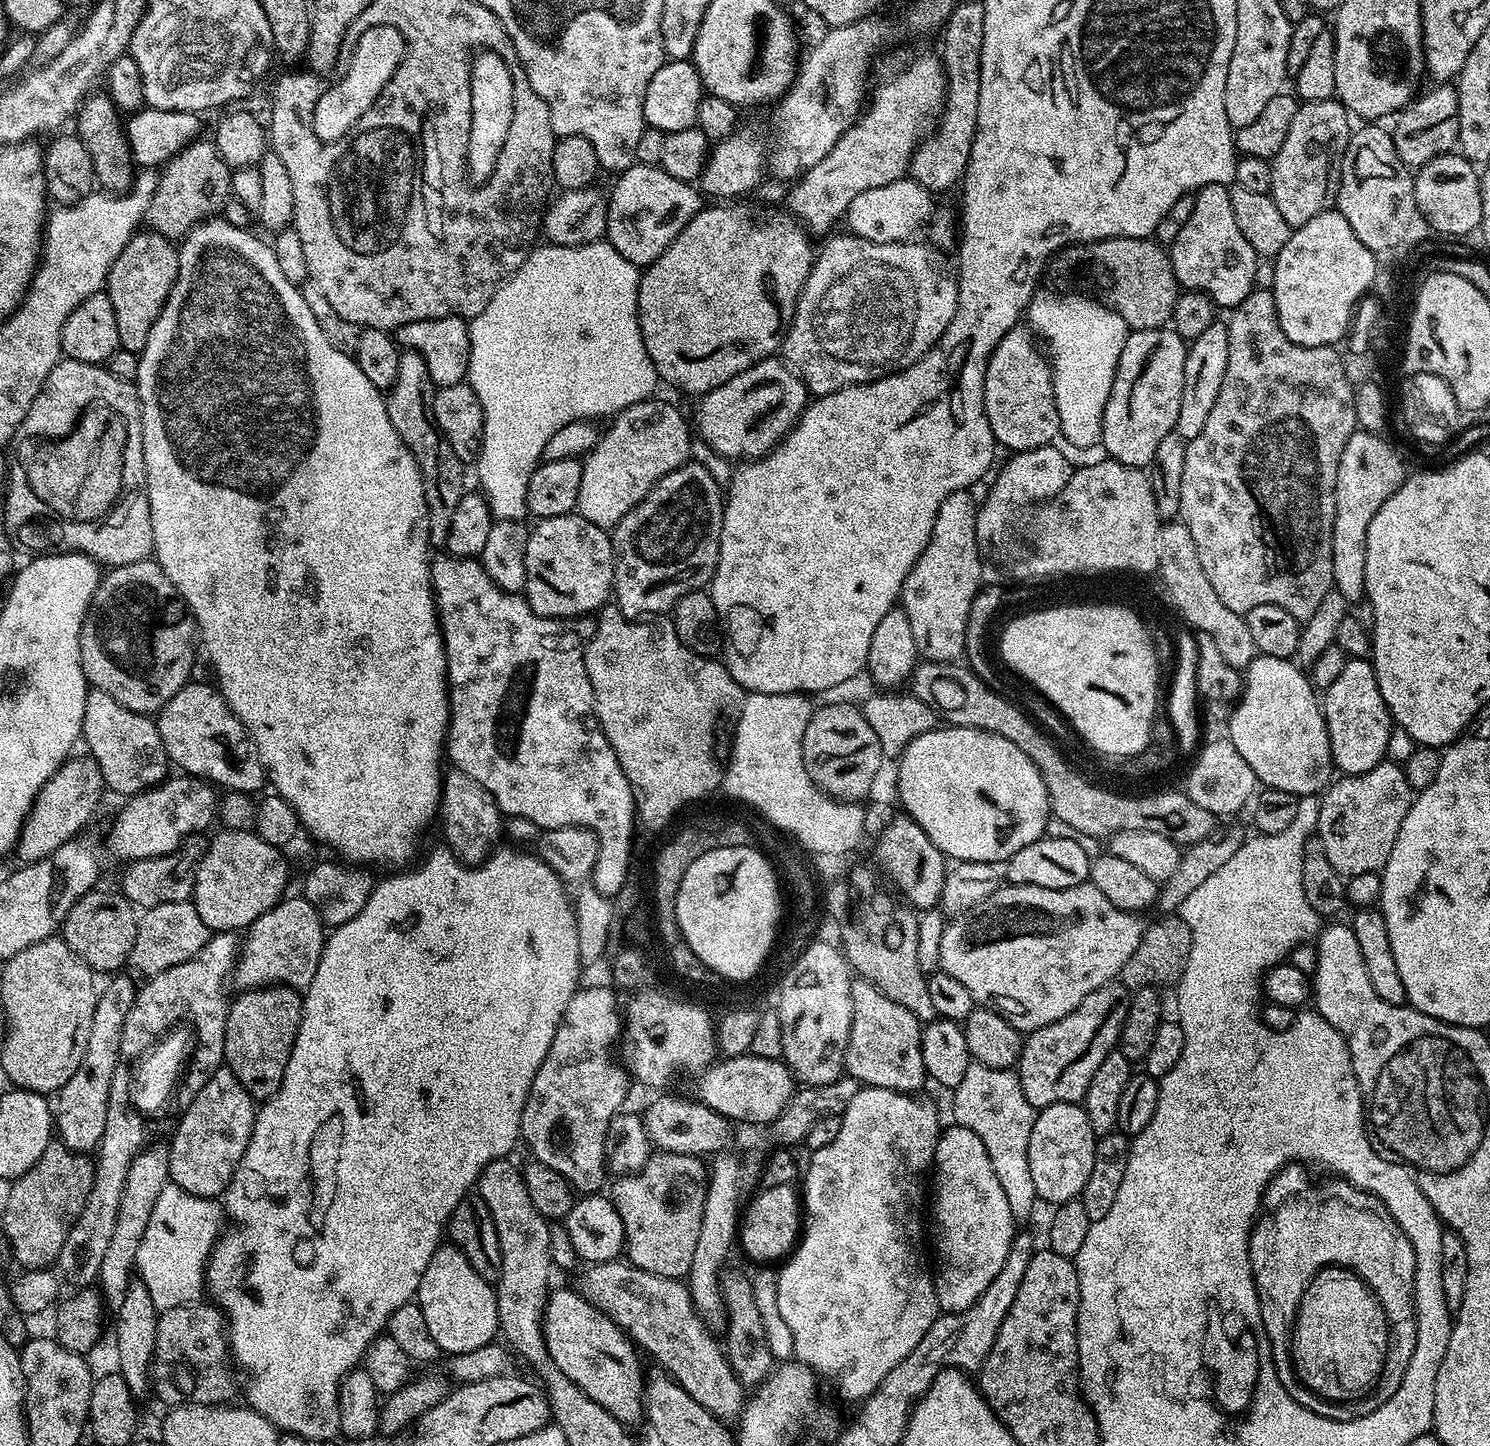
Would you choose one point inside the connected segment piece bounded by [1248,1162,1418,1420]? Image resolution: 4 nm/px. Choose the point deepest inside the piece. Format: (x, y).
(1303, 1227)

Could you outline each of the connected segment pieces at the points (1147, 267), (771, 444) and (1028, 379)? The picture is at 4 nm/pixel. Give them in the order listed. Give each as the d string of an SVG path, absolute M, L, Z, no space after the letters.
M1112 236L1108 240L1081 242L1065 247L1055 257L1055 264L1064 276L1076 276L1079 272L1089 276L1100 303L1115 308L1129 329L1137 332L1165 327L1182 293L1172 269L1171 255L1152 238Z
M769 358L699 397L694 428L699 439L733 462L763 458L791 432L810 403L804 381L783 359Z
M1027 327L1011 328L990 354L986 368L984 413L997 445L1009 448L1012 454L1052 444L1060 436L1050 364L1041 353L1039 356L1032 340L1033 333Z

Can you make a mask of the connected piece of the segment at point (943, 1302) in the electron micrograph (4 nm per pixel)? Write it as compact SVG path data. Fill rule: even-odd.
M953 1123L951 1127L945 1127L936 1141L934 1161L936 1197L932 1200L932 1224L936 1227L936 1268L932 1272L932 1281L941 1313L961 1312L982 1298L986 1286L998 1278L998 1270L1002 1270L1002 1262L1006 1262L1012 1249L1012 1238L1018 1231L1010 1202L1006 1202L1006 1193L1002 1186L998 1186L998 1174L994 1174L994 1166L990 1166L990 1154L986 1154L982 1138L961 1124Z

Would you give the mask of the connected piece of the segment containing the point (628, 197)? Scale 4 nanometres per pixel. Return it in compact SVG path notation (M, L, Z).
M633 163L631 168L619 173L615 180L616 185L612 188L612 196L610 192L607 197L607 243L612 244L614 250L618 250L618 254L622 254L622 258L626 258L634 265L653 264L662 254L662 250L666 250L666 246L670 246L670 242L674 242L674 238L678 238L678 234L682 234L684 227L700 213L702 207L701 193L689 181L670 178L670 174L666 174L666 170L662 170L655 164Z

